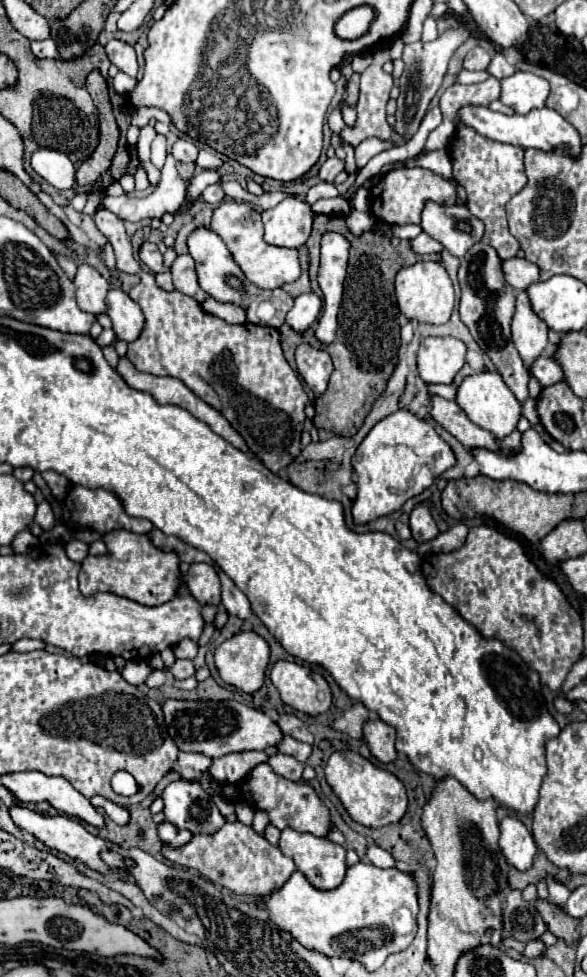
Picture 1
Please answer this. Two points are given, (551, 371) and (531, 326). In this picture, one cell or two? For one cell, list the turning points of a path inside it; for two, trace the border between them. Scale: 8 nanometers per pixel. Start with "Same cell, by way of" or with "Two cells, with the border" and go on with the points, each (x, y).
Two cells, with the border (528, 369), (530, 369), (531, 364), (544, 352), (544, 349), (548, 348), (549, 346)

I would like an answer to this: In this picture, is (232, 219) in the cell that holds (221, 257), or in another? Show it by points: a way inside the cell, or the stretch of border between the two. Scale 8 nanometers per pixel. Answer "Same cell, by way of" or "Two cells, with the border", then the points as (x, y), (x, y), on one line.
Two cells, with the border (210, 227), (225, 242), (233, 255), (233, 260), (239, 265), (239, 268), (241, 268), (249, 282), (262, 289), (281, 287)

